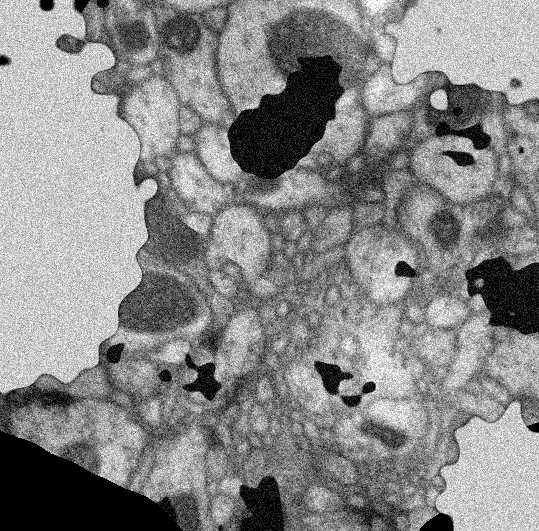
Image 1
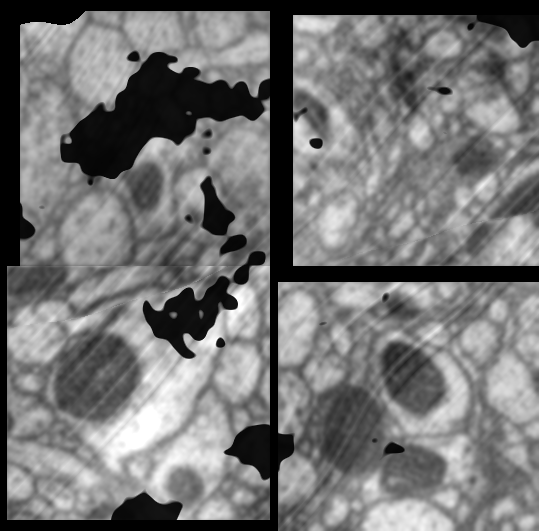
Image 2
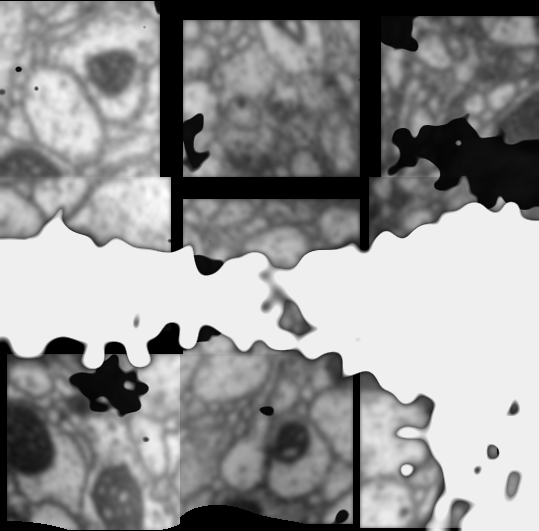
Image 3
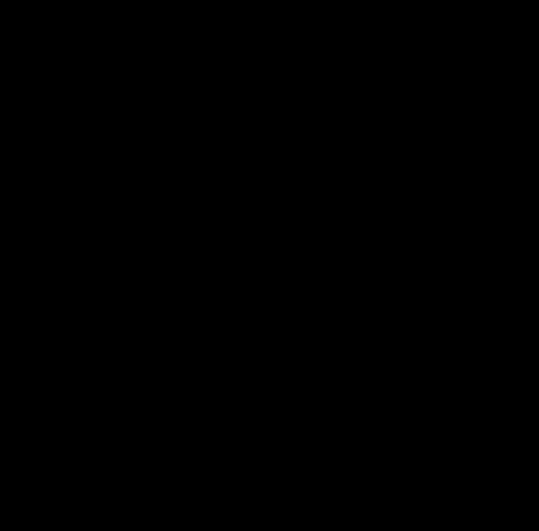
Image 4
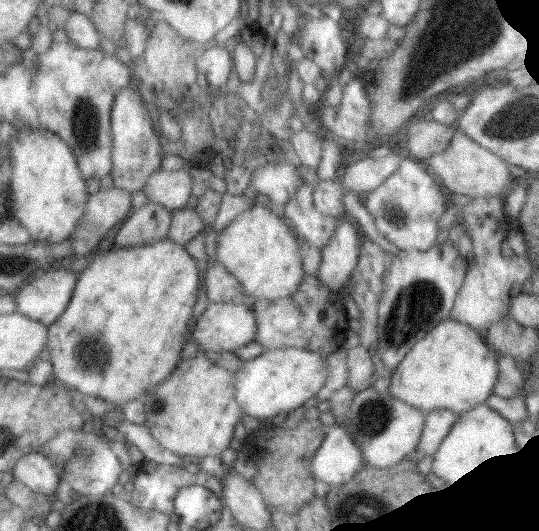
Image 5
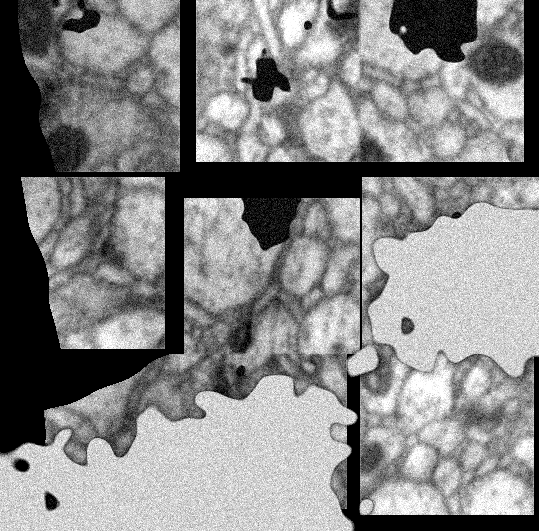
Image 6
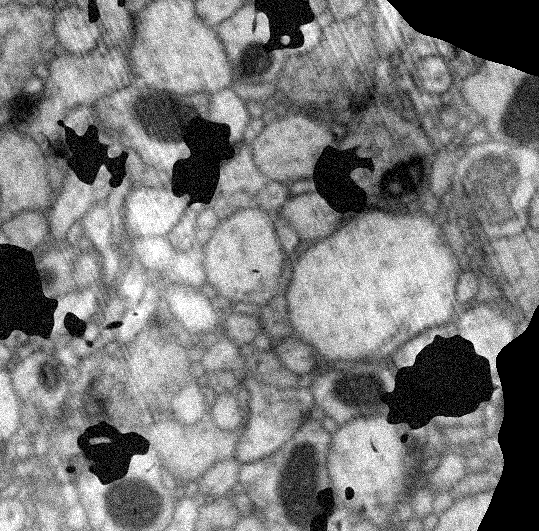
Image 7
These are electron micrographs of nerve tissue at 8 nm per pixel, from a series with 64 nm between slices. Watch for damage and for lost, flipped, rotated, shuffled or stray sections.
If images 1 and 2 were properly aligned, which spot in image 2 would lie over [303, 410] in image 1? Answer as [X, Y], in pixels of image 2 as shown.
[361, 206]

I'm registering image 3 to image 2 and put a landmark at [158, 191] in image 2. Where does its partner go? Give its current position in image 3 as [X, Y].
[128, 80]

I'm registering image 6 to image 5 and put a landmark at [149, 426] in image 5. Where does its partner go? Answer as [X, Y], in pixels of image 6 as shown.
[230, 352]

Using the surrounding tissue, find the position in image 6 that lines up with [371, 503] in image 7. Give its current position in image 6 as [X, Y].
[124, 194]

